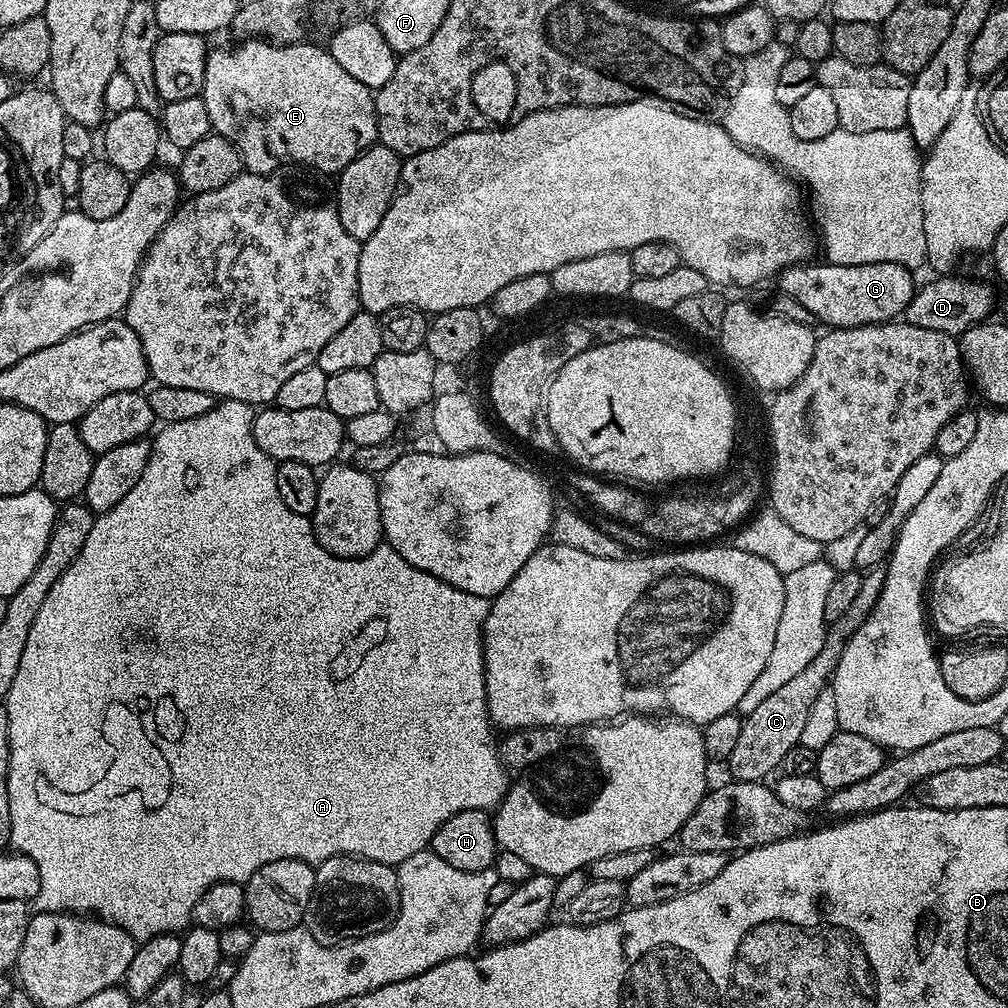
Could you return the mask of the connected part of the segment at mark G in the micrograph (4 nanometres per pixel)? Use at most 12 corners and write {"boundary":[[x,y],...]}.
{"boundary":[[894,262],[784,269],[779,291],[816,322],[903,317],[917,285]]}

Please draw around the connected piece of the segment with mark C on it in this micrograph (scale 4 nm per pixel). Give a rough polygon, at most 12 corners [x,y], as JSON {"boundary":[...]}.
{"boundary":[[885,567],[861,577],[846,614],[797,677],[750,715],[726,761],[756,783],[800,743],[849,638],[877,605]]}

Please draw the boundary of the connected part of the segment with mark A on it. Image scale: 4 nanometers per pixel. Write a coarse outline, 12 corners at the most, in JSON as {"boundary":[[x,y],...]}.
{"boundary":[[163,425],[6,697],[36,912],[133,940],[510,780],[489,597]]}

